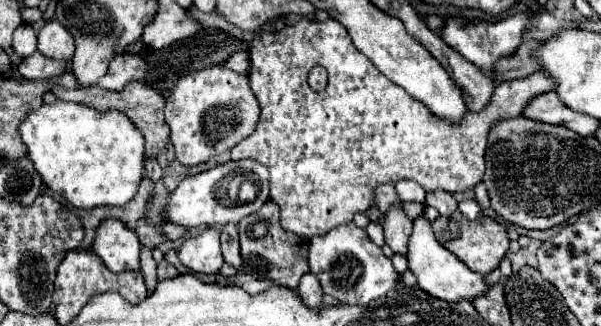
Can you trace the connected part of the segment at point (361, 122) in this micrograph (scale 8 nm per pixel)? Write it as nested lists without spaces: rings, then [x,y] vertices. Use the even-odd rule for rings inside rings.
[[[301,17],[281,31],[263,31],[255,35],[249,49],[249,63],[249,87],[259,101],[261,117],[257,129],[231,149],[231,159],[255,159],[269,169],[269,199],[281,209],[281,227],[301,237],[325,235],[329,229],[353,221],[355,213],[365,213],[375,205],[375,187],[383,183],[411,179],[427,193],[435,189],[449,193],[473,189],[485,173],[487,135],[495,125],[497,113],[509,113],[509,117],[521,115],[533,97],[557,89],[557,83],[553,83],[545,71],[535,71],[515,81],[503,81],[497,85],[497,93],[493,93],[497,101],[493,101],[485,113],[465,113],[463,121],[453,125],[435,117],[403,87],[387,79],[363,53],[359,53],[347,29],[335,19],[315,21]],[[315,65],[323,65],[329,71],[329,85],[321,93],[315,93],[307,83],[307,75]]]

